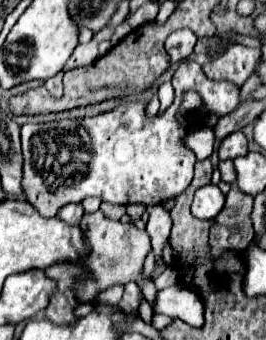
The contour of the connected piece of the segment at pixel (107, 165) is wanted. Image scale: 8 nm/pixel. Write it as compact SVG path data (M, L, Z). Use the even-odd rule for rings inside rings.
M193 60L181 62L173 76L175 102L165 114L147 120L139 114L129 114L129 106L119 106L95 118L61 120L47 124L21 126L25 176L23 192L41 216L55 216L63 204L81 202L87 196L97 196L111 204L163 204L169 198L187 190L193 178L195 152L187 148L185 136L189 130L205 124L215 114L217 118L237 110L241 100L241 88L227 80L211 80L201 66ZM187 92L197 92L203 104L187 116L187 122L179 120L179 106Z

